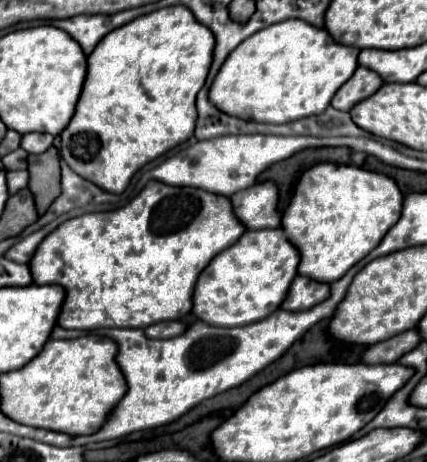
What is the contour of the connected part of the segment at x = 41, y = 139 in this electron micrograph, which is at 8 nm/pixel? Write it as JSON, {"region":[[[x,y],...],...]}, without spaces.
{"region":[[[26,133],[22,135],[22,149],[26,149],[28,153],[42,153],[52,145],[54,137],[50,133]]]}

